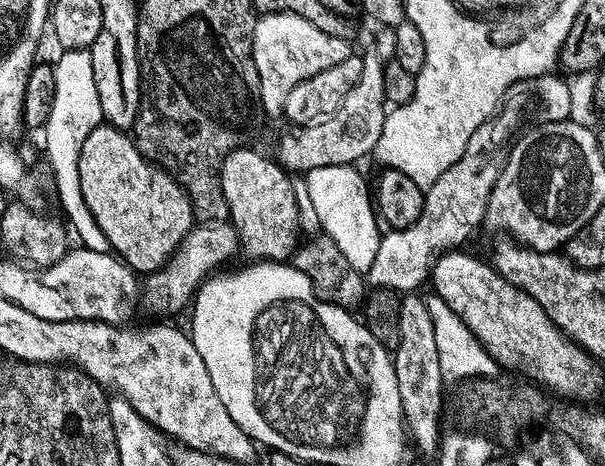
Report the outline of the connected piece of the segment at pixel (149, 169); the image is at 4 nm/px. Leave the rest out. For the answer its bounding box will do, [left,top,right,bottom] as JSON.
[80,125,196,273]

